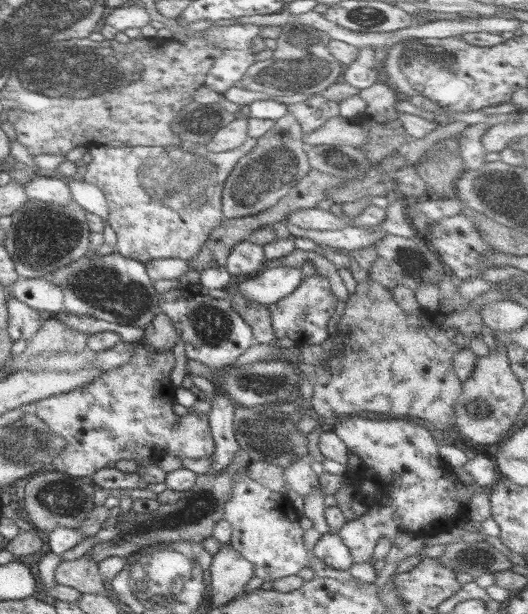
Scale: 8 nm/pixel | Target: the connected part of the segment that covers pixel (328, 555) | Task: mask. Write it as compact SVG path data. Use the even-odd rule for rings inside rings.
M337 533L322 534L311 552L332 570L347 570L352 566L352 555Z

